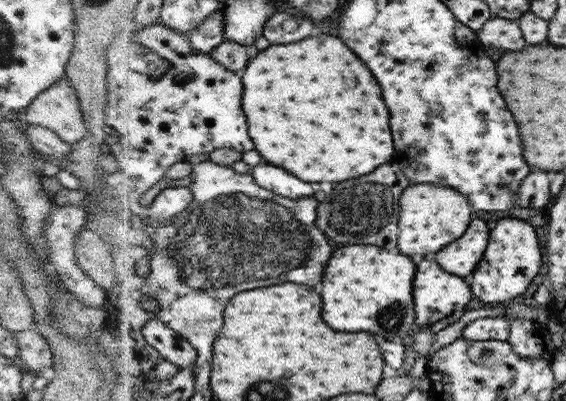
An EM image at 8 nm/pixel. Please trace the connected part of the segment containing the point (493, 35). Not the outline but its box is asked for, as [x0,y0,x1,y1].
[477,17,525,51]

